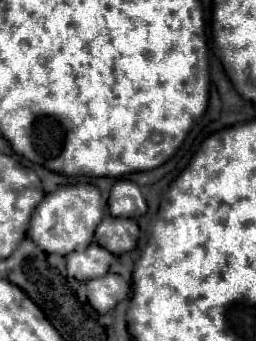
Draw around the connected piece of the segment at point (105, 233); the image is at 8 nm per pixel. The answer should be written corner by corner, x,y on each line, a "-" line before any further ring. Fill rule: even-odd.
106,216
94,236
94,242
102,248
108,248
112,254
120,256
132,252
138,244
138,224
134,220

